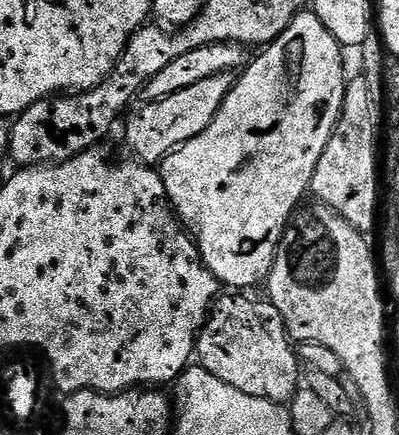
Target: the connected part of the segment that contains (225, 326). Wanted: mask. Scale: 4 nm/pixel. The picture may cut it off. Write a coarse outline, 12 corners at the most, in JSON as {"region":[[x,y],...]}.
{"region":[[221,295],[199,365],[290,402],[302,364],[272,302]]}

